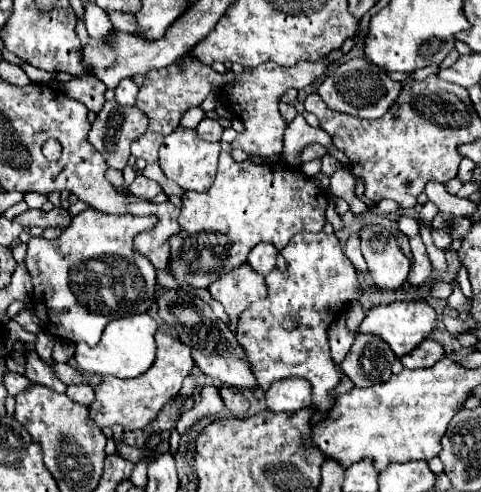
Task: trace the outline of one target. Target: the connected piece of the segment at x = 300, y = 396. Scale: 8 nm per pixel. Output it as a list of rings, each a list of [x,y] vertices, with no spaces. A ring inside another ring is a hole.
[[[285,377],[265,391],[265,399],[271,411],[295,413],[311,405],[311,385],[303,377]]]

